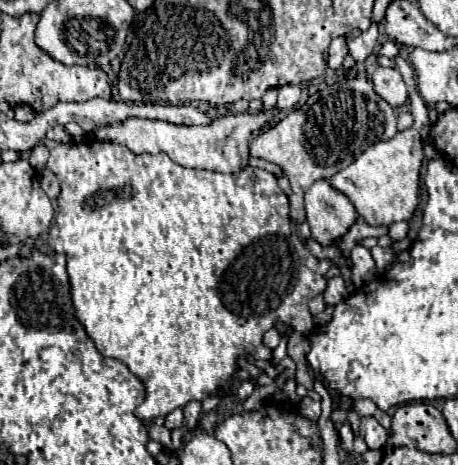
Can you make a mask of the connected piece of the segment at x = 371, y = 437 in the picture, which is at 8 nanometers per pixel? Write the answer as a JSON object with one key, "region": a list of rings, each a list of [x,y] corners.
{"region":[[[361,417],[361,435],[369,449],[383,449],[387,441],[387,431],[375,417]]]}

